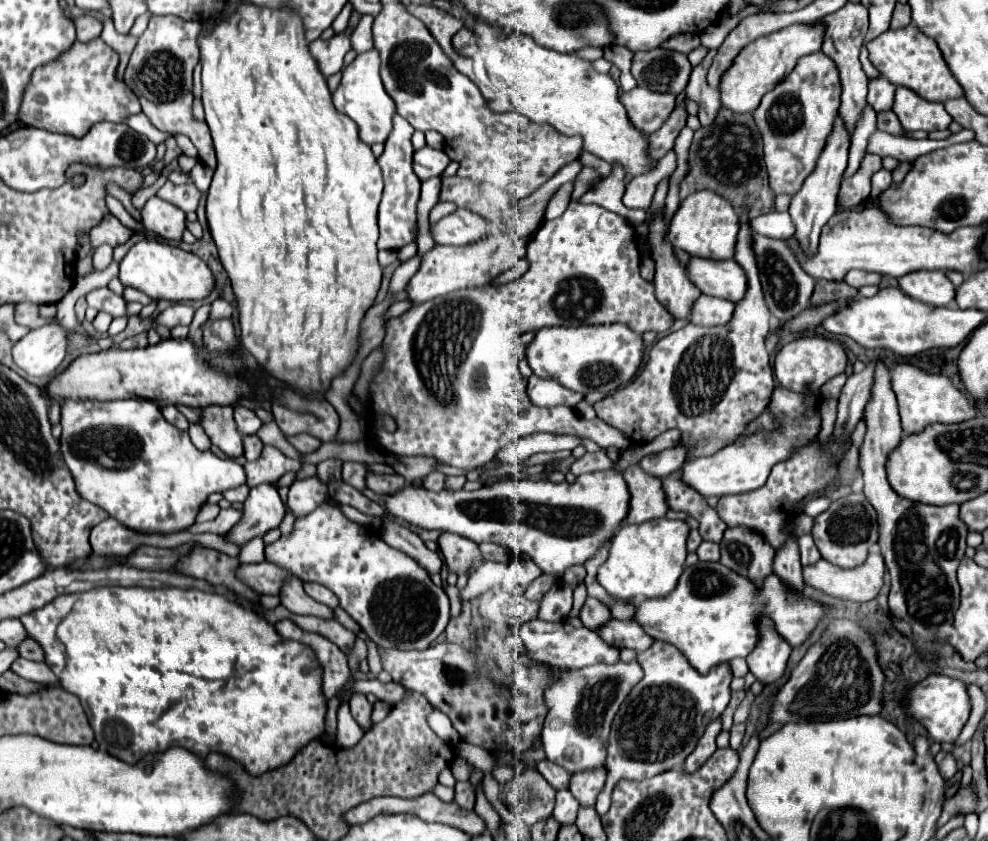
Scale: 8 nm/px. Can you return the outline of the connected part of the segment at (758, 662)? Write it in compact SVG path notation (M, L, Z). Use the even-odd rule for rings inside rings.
M761 620L761 640L757 648L747 656L749 672L763 686L777 682L785 670L791 656L791 646L773 630L769 620Z

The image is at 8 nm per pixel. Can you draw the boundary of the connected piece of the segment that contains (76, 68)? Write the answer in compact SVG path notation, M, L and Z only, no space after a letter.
M101 38L89 44L75 42L57 62L37 68L31 84L25 90L19 120L25 126L45 128L57 134L85 136L97 122L123 122L129 114L139 114L141 104L125 82L115 78L119 54L111 50Z

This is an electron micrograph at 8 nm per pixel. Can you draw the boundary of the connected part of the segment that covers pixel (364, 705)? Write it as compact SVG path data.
M355 692L349 700L349 706L351 706L351 714L353 718L359 722L361 728L369 728L371 722L369 722L369 716L371 716L371 704L367 702L365 694L361 692Z

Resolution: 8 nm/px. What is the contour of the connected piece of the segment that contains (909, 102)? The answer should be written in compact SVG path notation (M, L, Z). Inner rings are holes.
M899 86L895 94L893 112L905 130L947 130L953 118L945 112L941 102L929 102L913 94L913 90Z

